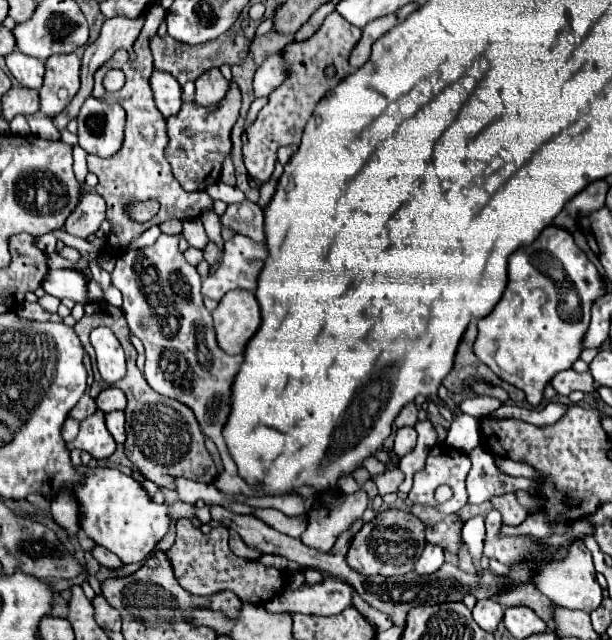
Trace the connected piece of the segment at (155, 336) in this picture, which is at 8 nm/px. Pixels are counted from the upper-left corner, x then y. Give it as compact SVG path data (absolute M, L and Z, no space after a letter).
M161 234L153 246L117 256L111 280L123 294L121 308L131 334L135 334L145 346L147 360L143 374L149 386L163 396L187 404L195 412L203 434L215 442L225 466L223 474L217 476L215 486L223 492L257 494L239 478L221 436L231 404L231 382L243 356L229 356L217 346L211 312L203 306L201 276L177 250L179 240L181 234Z

